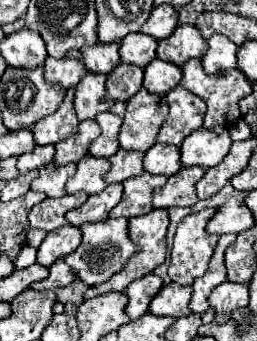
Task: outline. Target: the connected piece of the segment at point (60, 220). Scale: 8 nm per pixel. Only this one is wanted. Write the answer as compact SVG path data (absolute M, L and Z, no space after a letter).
M73 193L59 199L43 199L37 203L29 213L29 223L33 229L43 231L55 231L63 225L67 225L65 213L83 205L87 201L87 193Z

